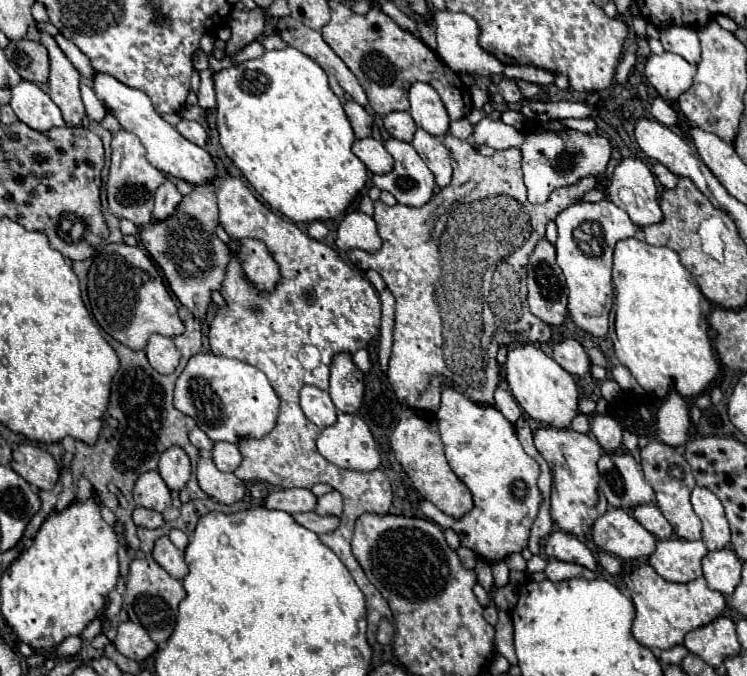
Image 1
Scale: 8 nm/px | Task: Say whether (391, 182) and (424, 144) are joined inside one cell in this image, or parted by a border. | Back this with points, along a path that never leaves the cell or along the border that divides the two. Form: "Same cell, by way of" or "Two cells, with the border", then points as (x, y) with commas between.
Two cells, with the border (411, 143), (417, 154), (423, 159), (423, 162), (433, 172), (437, 190)

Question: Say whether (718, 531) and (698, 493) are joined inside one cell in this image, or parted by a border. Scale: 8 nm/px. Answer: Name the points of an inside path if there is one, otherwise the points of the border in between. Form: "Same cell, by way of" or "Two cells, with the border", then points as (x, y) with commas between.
Same cell, by way of (708, 503)

